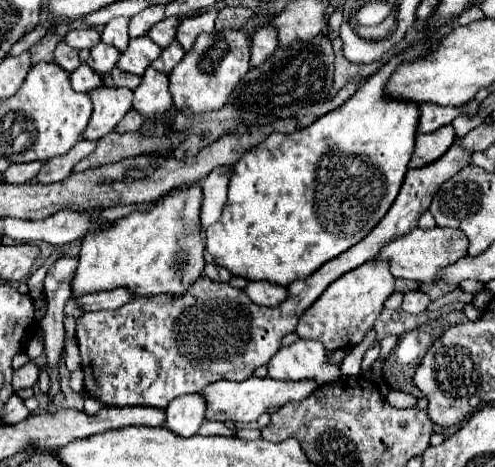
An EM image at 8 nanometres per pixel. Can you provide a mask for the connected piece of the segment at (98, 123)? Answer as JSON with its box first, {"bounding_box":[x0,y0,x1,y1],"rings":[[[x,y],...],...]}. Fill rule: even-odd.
{"bounding_box":[82,87,132,141],"rings":[[[100,87],[92,91],[90,99],[94,103],[94,111],[88,127],[82,133],[82,139],[86,141],[98,141],[106,133],[110,133],[132,109],[132,91],[128,89]]]}

